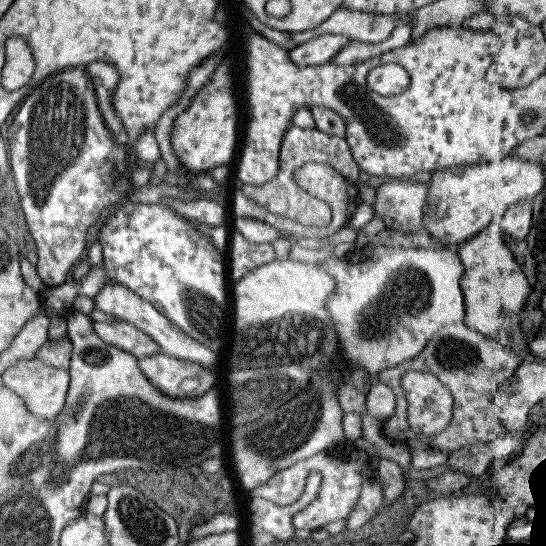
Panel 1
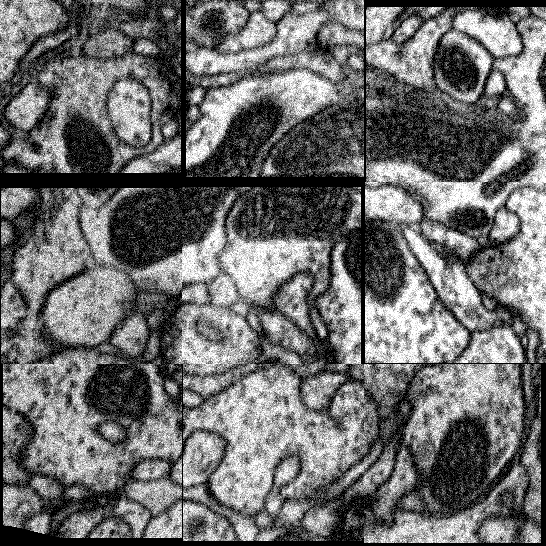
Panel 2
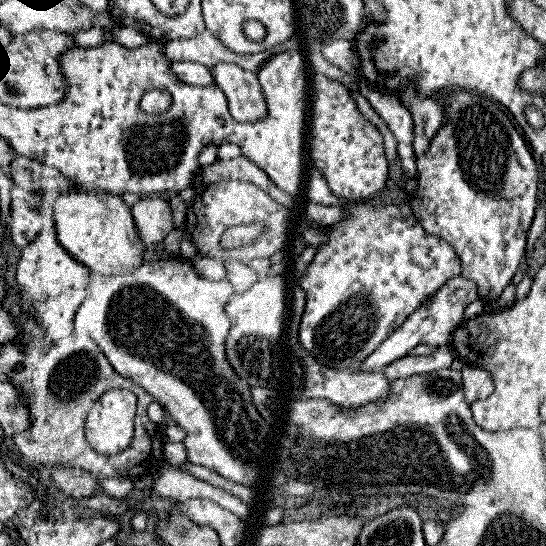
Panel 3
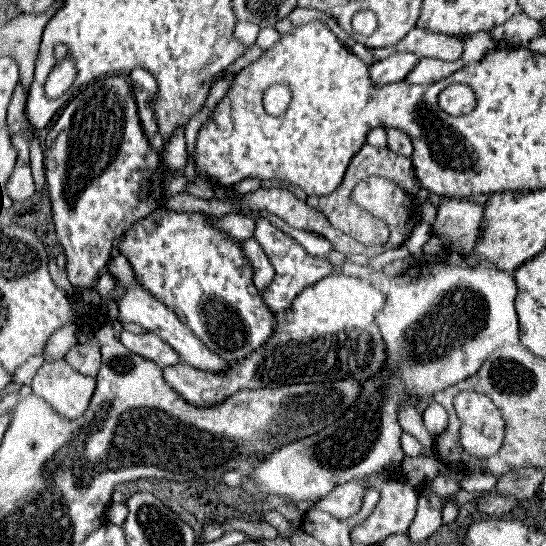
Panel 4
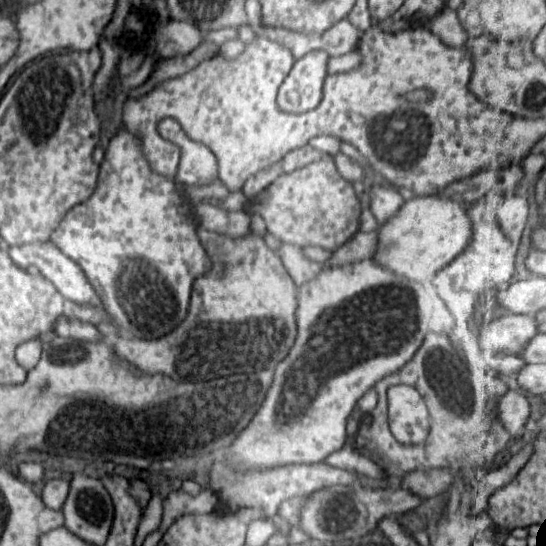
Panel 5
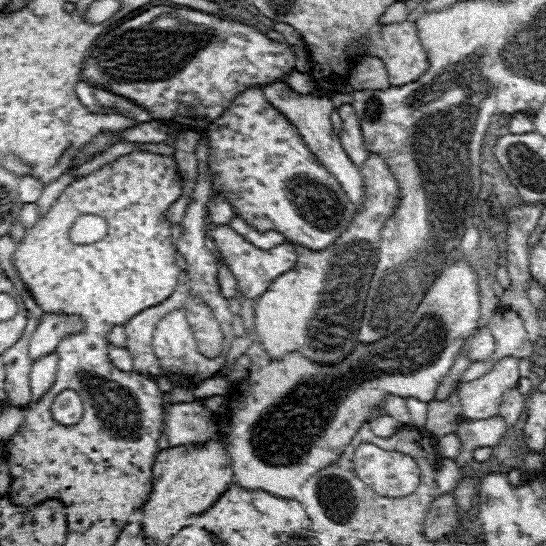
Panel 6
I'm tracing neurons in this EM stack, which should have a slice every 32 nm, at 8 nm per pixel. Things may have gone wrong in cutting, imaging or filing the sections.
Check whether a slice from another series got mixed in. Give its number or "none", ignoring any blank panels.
none

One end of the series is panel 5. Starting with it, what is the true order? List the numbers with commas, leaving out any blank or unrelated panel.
5, 2, 3, 6, 4, 1

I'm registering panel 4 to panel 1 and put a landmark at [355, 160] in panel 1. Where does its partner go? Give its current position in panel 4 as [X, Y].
[417, 179]

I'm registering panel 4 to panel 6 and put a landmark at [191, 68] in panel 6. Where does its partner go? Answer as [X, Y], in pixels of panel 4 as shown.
[104, 179]

